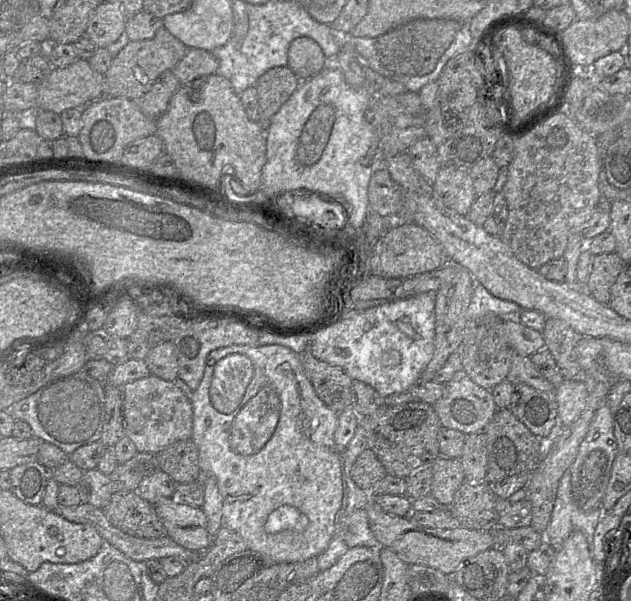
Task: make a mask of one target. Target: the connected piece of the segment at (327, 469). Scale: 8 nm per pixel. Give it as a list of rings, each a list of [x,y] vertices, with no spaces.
[[[270,344],[262,346],[230,345],[215,349],[205,361],[203,378],[191,397],[193,408],[192,441],[198,448],[199,465],[203,475],[213,476],[223,499],[222,525],[236,531],[246,542],[247,549],[261,554],[272,563],[300,562],[318,557],[328,547],[337,530],[345,521],[348,499],[347,474],[341,452],[334,441],[338,414],[330,410],[316,395],[306,376],[300,356],[289,347]]]

